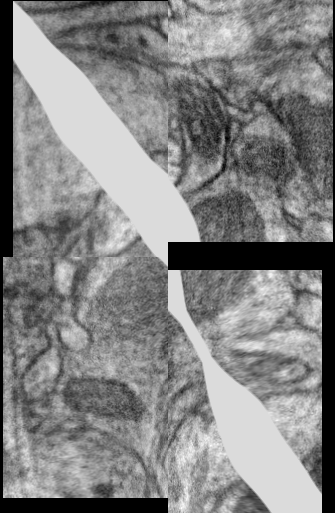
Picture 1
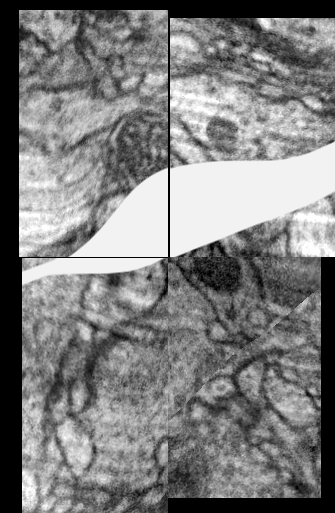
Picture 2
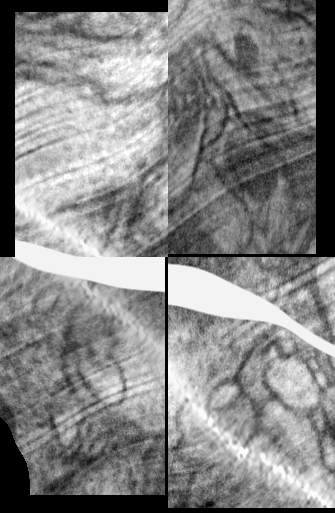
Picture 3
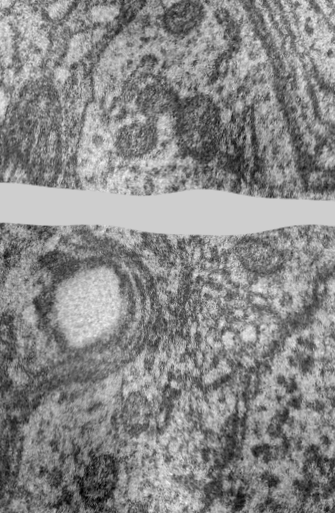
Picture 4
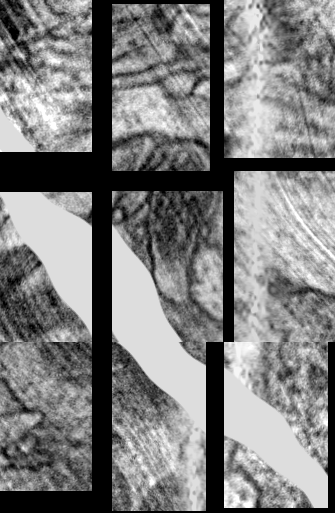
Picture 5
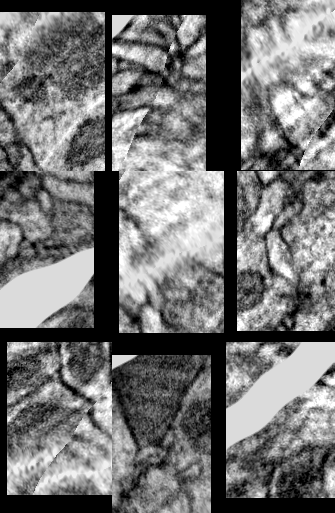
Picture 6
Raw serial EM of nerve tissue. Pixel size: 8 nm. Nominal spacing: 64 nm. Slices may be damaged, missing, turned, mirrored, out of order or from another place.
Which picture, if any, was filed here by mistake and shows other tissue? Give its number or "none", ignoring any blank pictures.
4

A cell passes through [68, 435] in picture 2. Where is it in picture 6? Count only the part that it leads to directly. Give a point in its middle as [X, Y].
[271, 202]

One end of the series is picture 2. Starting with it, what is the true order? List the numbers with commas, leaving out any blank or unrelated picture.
2, 3, 5, 1, 6

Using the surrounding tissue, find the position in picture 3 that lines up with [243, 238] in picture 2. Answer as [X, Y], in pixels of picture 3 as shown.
[253, 101]

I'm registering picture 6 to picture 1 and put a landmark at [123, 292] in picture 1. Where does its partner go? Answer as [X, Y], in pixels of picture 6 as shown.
[75, 25]

